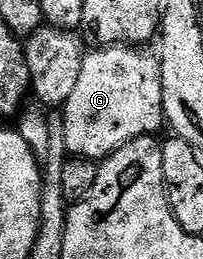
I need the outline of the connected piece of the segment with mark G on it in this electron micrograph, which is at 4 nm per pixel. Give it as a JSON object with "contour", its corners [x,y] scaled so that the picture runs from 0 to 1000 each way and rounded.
{"contour":[[[557,170],[488,178],[473,201],[433,197],[409,220],[399,286],[379,286],[379,332],[310,402],[310,498],[335,591],[399,610],[502,625],[552,602],[596,564],[685,525],[764,525],[783,490],[808,490],[803,440],[803,266],[778,212],[704,201],[700,181]]]}

